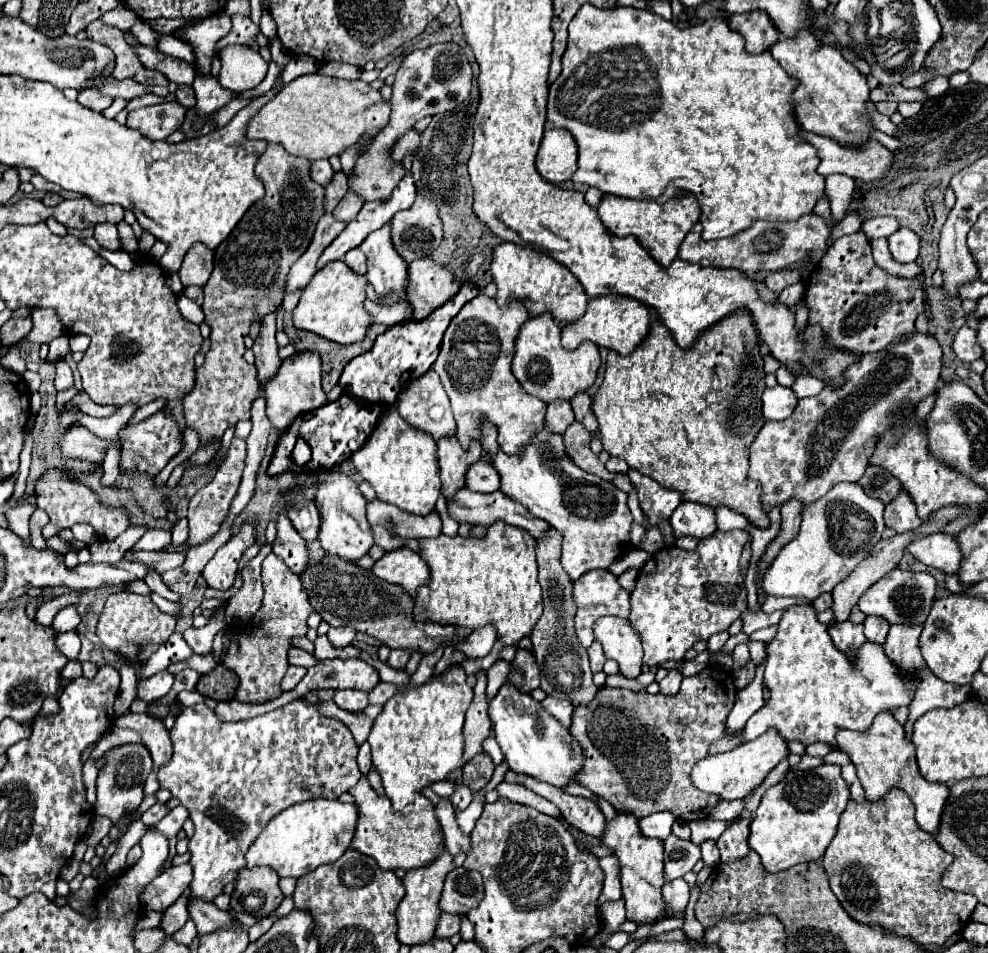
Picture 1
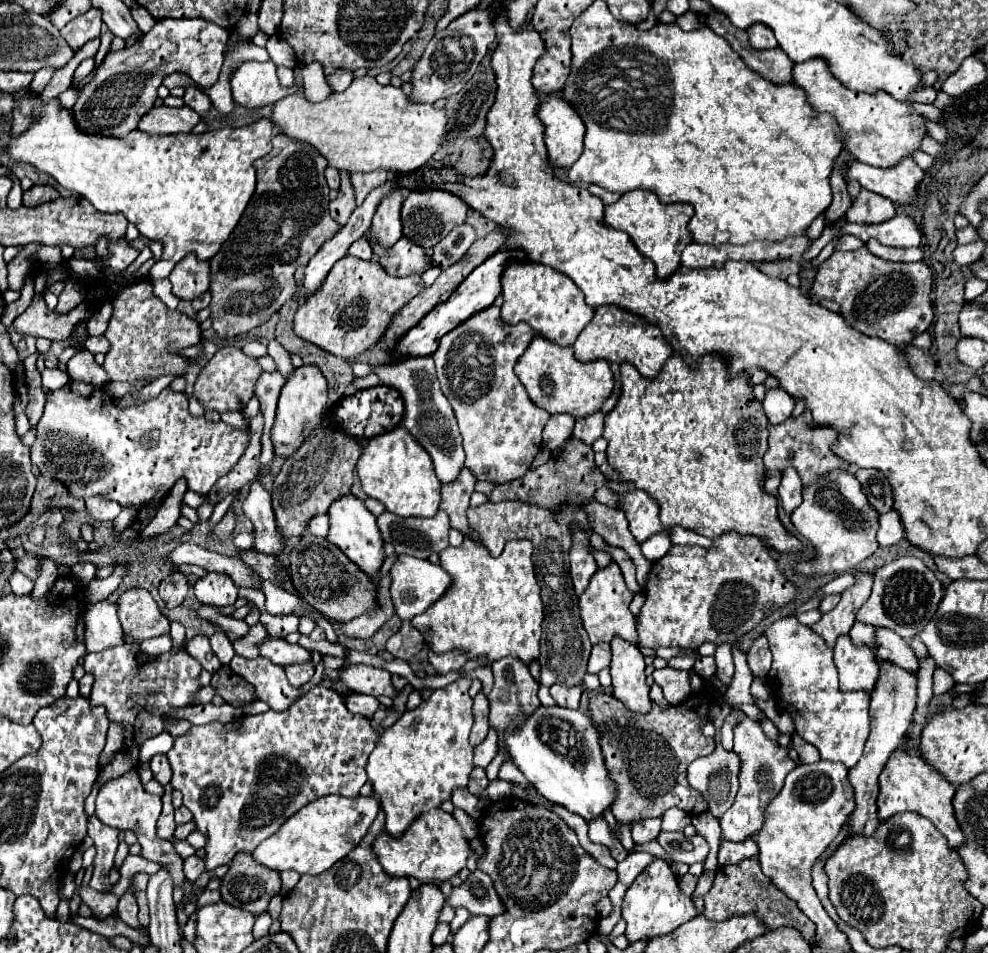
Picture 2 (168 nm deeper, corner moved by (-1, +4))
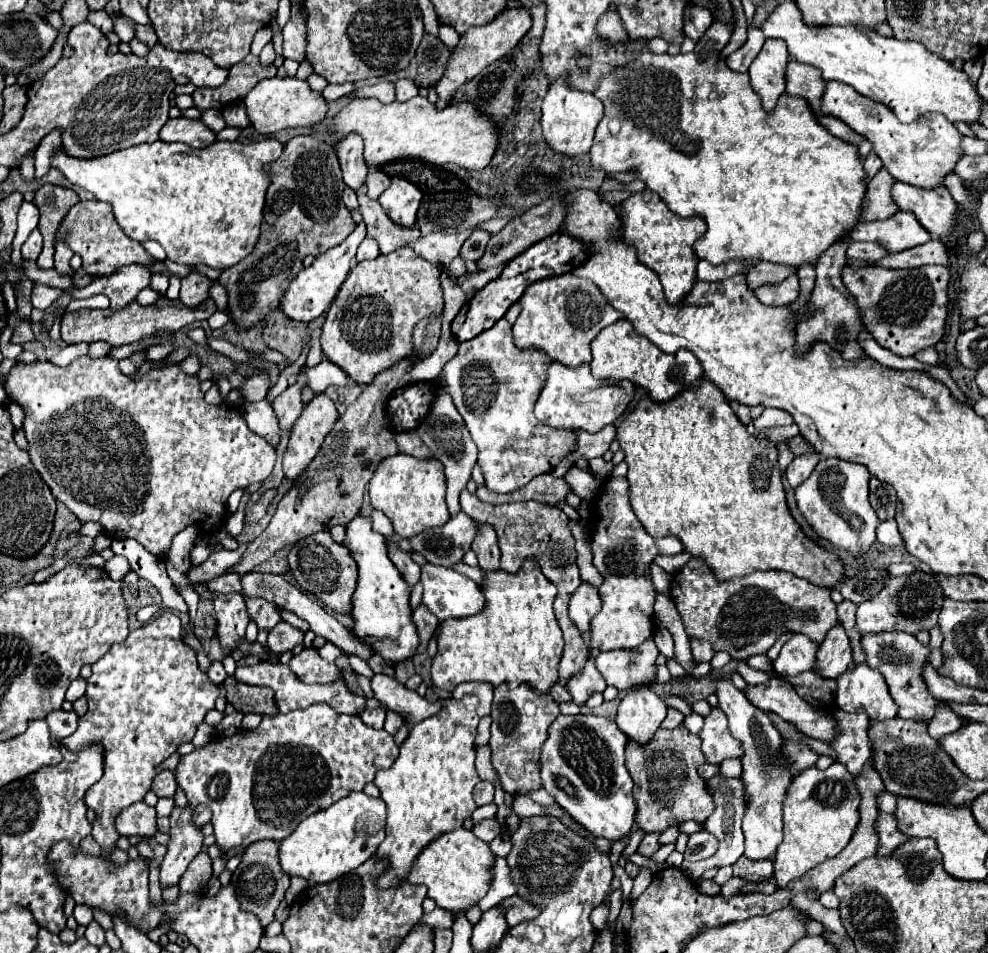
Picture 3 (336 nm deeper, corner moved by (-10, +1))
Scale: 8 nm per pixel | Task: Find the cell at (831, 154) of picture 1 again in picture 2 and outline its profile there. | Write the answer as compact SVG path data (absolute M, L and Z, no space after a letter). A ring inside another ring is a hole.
M905 158L895 168L875 168L863 162L853 162L847 172L847 180L857 180L863 188L889 198L895 204L913 204L919 196L919 184L925 178L925 170L917 166L915 160Z

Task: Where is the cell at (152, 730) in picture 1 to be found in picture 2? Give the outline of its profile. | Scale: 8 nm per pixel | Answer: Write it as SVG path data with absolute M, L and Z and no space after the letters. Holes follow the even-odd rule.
M153 756L151 758L151 770L153 770L153 778L165 786L171 780L171 768L169 768L169 760L165 756Z

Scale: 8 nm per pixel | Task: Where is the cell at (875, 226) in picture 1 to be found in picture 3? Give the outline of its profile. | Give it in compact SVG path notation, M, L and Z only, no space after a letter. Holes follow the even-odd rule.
M882 167L876 173L876 177L868 183L862 211L860 211L860 219L858 219L860 223L884 221L898 211L898 205L892 201L892 195L890 195L890 185L892 185L892 177Z

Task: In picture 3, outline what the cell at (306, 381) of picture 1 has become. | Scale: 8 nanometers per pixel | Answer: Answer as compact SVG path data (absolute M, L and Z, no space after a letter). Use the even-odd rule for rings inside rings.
M316 393L312 401L304 403L302 415L290 431L288 449L284 453L284 473L290 481L294 481L318 453L336 419L338 409L326 393Z

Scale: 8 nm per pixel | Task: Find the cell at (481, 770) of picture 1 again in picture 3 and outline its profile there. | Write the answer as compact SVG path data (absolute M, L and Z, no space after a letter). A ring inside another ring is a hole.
M480 781L474 787L474 801L476 801L476 805L486 805L492 799L494 799L494 785L488 783L488 781Z

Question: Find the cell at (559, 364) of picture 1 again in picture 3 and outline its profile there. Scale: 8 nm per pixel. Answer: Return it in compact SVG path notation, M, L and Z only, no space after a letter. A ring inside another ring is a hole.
M552 361L548 365L546 375L548 381L542 387L540 397L536 401L536 417L556 429L568 429L568 431L584 429L596 433L606 425L614 423L634 397L634 385L630 381L614 383L614 381L594 379L590 367L584 363L578 367L566 367L558 361Z

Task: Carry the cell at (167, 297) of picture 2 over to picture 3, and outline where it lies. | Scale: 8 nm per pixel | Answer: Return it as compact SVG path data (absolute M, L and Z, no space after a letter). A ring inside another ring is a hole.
M146 287L146 289L142 289L140 293L138 293L138 297L136 297L136 303L140 303L140 305L152 305L152 301L158 301L162 295L158 293L158 291L154 291L154 289L150 289L150 287Z

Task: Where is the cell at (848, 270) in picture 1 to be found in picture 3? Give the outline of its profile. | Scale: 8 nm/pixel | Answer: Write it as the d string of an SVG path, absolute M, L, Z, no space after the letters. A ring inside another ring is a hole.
M846 265L842 269L842 283L854 295L864 327L884 349L900 357L934 347L942 339L948 315L948 281L950 273L944 265L924 265L916 269Z

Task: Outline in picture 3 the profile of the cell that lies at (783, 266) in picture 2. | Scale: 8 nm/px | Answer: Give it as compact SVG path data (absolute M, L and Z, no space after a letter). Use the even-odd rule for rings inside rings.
M760 261L760 263L754 263L746 273L748 273L748 281L752 289L758 289L764 283L782 283L788 275L796 273L796 267Z

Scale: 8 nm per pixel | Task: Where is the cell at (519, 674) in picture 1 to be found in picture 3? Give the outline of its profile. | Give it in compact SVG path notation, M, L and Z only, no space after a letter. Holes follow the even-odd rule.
M506 683L498 685L492 701L492 765L500 777L502 789L514 795L526 795L532 789L542 787L540 769L536 765L536 757L540 757L540 745L544 737L548 737L548 725L560 715L558 703L546 695L538 693L530 685L518 685L510 689Z

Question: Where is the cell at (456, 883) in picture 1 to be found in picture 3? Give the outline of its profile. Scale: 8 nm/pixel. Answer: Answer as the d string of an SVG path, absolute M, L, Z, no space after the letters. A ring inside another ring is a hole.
M506 897L498 903L502 909L504 909L504 917L508 921L508 925L518 925L522 921L532 921L538 917L540 909L536 909L532 903L524 901L522 897Z

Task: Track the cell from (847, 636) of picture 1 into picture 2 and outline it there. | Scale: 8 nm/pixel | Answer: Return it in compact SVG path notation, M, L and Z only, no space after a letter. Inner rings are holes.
M841 636L835 644L835 666L839 670L839 688L843 692L873 692L879 678L879 666L867 646L855 646L849 636Z

